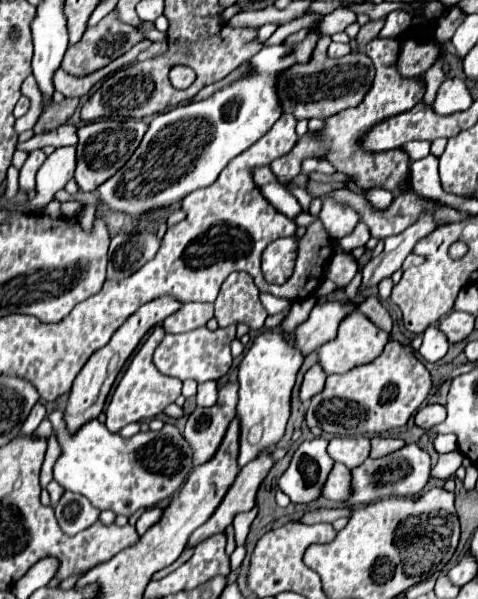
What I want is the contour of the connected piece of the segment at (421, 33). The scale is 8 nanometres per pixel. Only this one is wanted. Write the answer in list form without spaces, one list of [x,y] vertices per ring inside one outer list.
[[[381,17],[377,21],[369,21],[369,23],[365,23],[361,27],[361,31],[357,35],[359,51],[365,47],[363,51],[365,51],[367,57],[371,57],[371,61],[375,65],[375,71],[377,71],[373,87],[367,93],[365,101],[359,107],[355,107],[355,109],[345,109],[345,111],[325,119],[327,125],[325,125],[323,133],[319,133],[317,137],[315,135],[305,135],[287,155],[275,159],[269,167],[275,173],[279,183],[289,183],[291,179],[295,179],[295,175],[301,173],[301,161],[305,157],[317,157],[319,153],[327,155],[327,159],[337,167],[337,171],[341,171],[345,175],[351,175],[359,187],[377,187],[379,185],[379,187],[385,187],[385,189],[399,189],[399,183],[407,179],[411,161],[409,161],[409,157],[401,149],[385,151],[385,153],[363,153],[363,151],[357,149],[355,141],[367,129],[371,129],[373,125],[381,123],[387,117],[393,117],[393,115],[399,115],[403,111],[413,109],[423,99],[423,95],[425,95],[425,85],[423,85],[425,79],[423,77],[407,79],[407,77],[403,77],[397,71],[397,57],[399,57],[399,49],[401,49],[399,41],[403,41],[407,37],[413,37],[417,43],[429,43],[433,39],[433,33],[435,33],[435,27],[437,27],[437,19],[431,19],[431,21],[427,19],[427,21],[419,23],[419,25],[411,25],[399,37],[375,39],[377,33],[383,29],[383,23],[385,23],[385,17]]]

